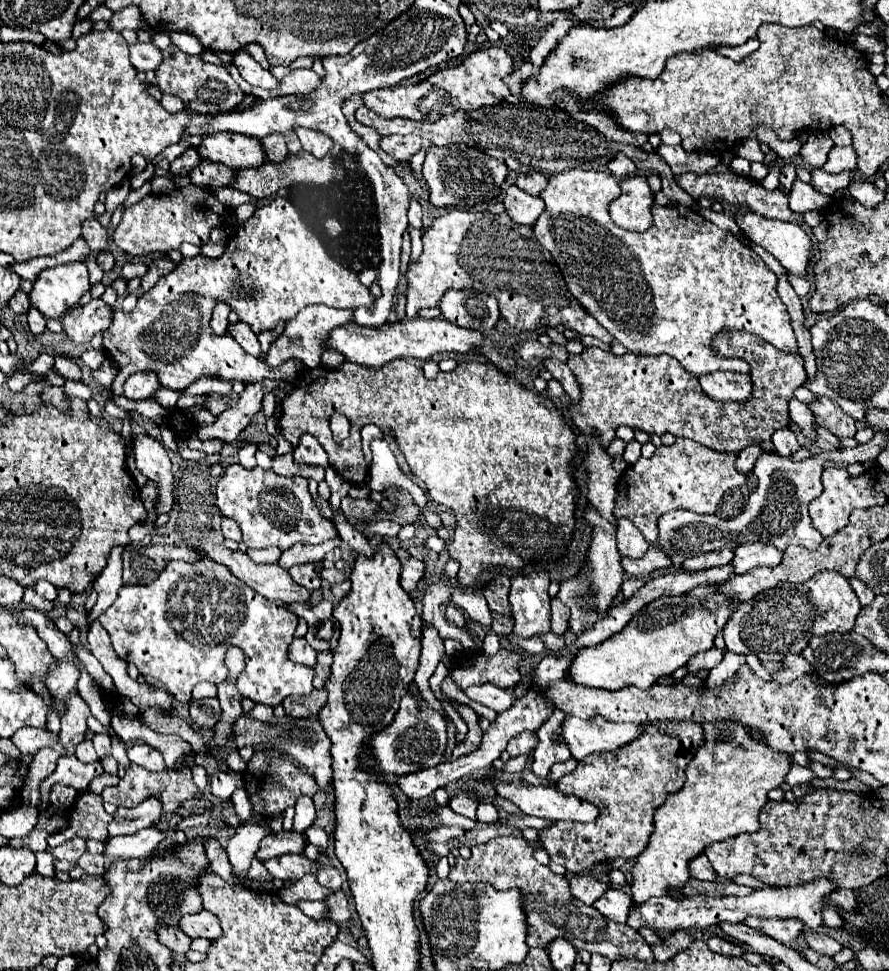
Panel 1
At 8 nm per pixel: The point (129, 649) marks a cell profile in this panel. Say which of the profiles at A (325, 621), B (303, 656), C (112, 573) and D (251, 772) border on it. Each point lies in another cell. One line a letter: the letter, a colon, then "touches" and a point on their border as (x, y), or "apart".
A: touches (291, 611)
B: touches (294, 660)
C: touches (111, 603)
D: apart

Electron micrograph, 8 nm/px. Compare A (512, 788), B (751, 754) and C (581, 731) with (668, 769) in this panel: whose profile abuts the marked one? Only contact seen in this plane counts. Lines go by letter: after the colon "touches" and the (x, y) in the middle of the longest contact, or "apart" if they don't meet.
A: touches (583, 800)
B: touches (672, 792)
C: touches (616, 748)

